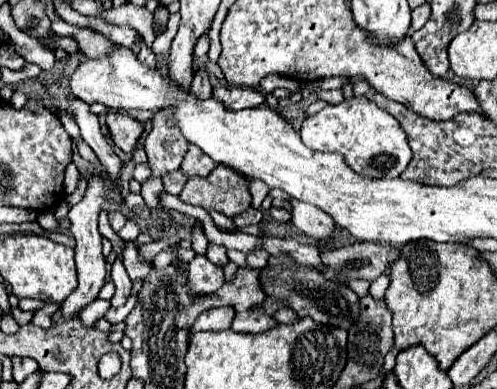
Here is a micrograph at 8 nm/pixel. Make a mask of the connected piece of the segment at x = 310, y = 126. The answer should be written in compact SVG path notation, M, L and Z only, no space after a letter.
M354 96L336 106L328 104L324 110L302 122L300 138L312 150L342 154L356 174L368 178L398 178L412 158L412 150L400 124L368 98Z

